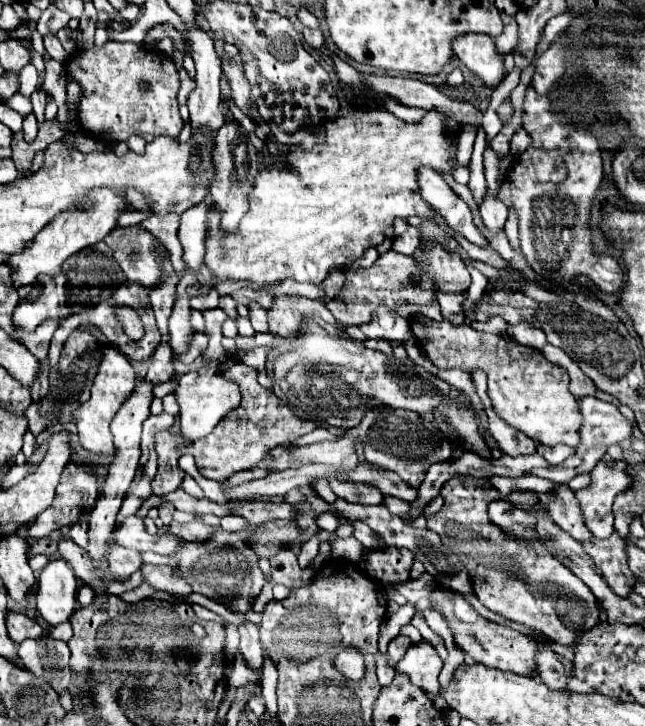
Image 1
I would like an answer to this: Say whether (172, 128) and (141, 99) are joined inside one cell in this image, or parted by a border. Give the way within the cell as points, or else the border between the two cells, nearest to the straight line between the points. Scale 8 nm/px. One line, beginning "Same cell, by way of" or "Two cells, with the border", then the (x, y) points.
Same cell, by way of (164, 111)

